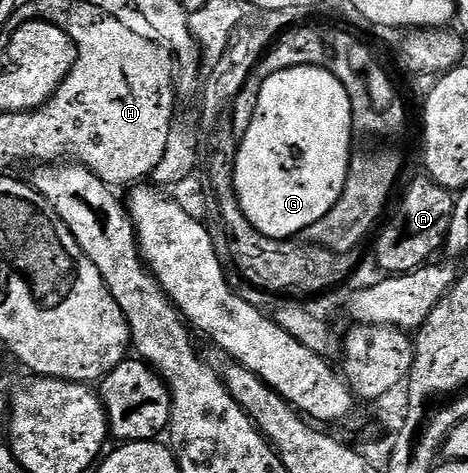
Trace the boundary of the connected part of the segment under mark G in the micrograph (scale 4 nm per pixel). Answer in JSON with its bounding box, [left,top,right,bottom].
[235,66,353,240]

